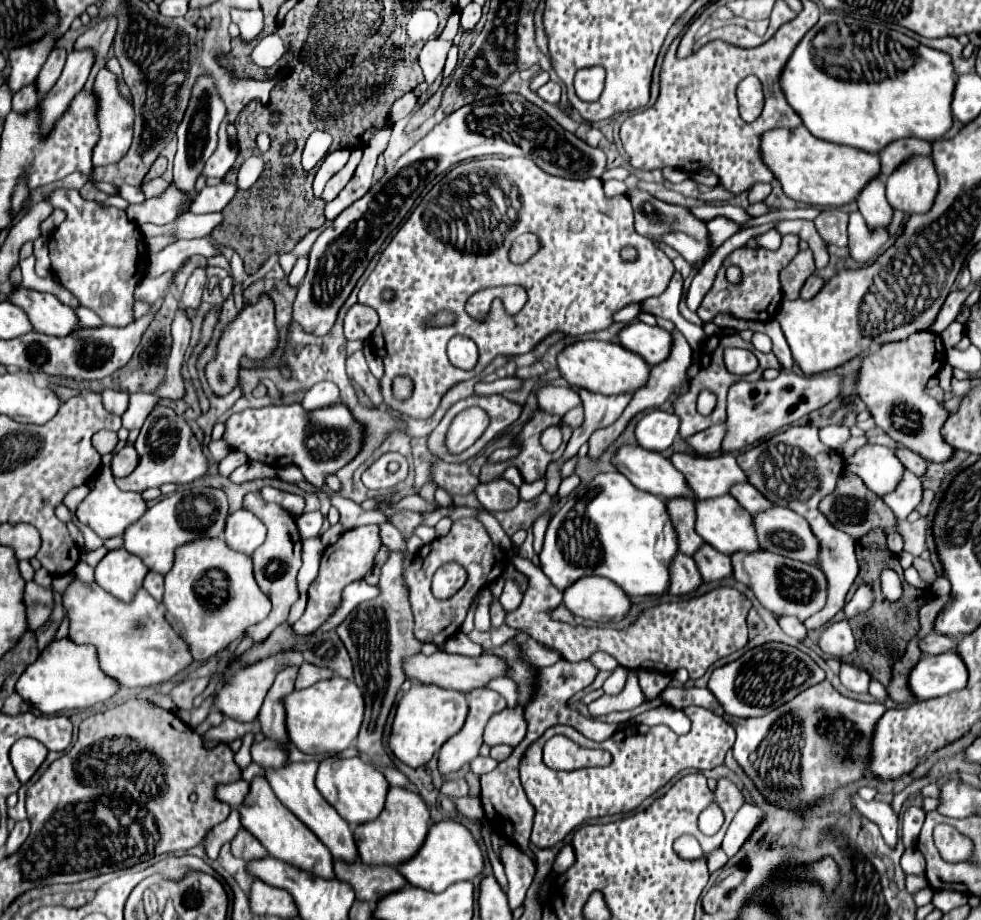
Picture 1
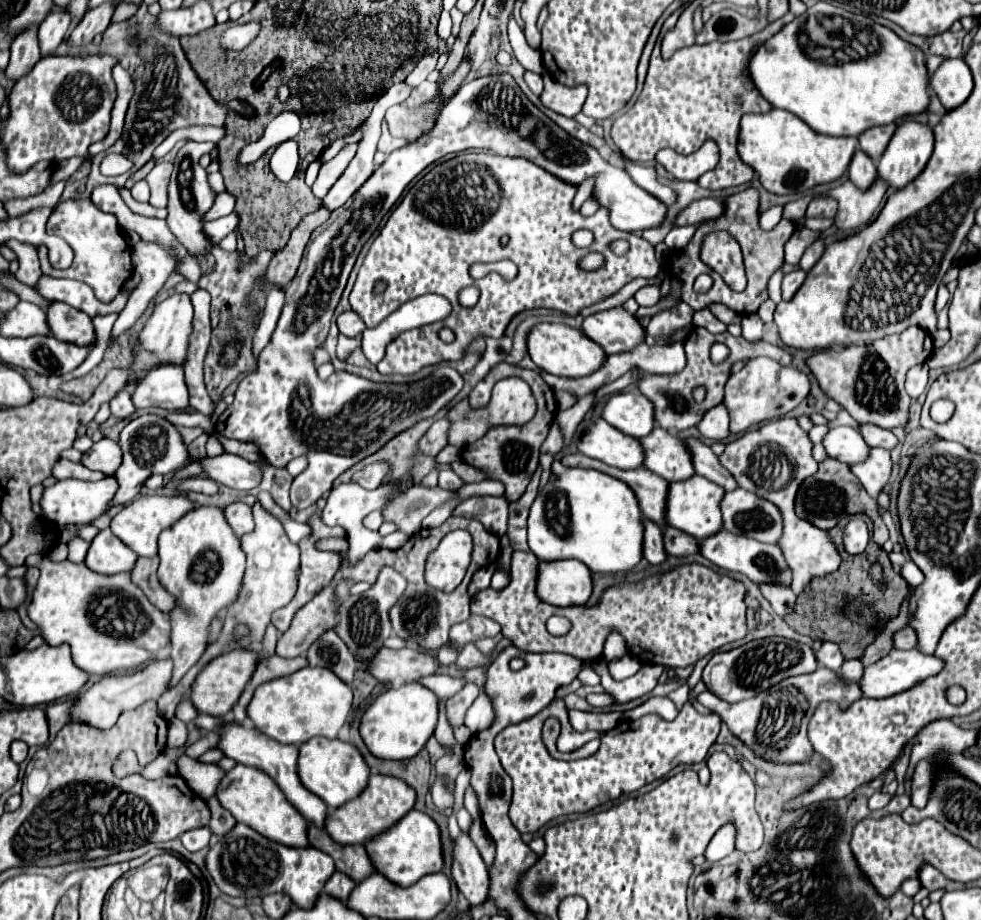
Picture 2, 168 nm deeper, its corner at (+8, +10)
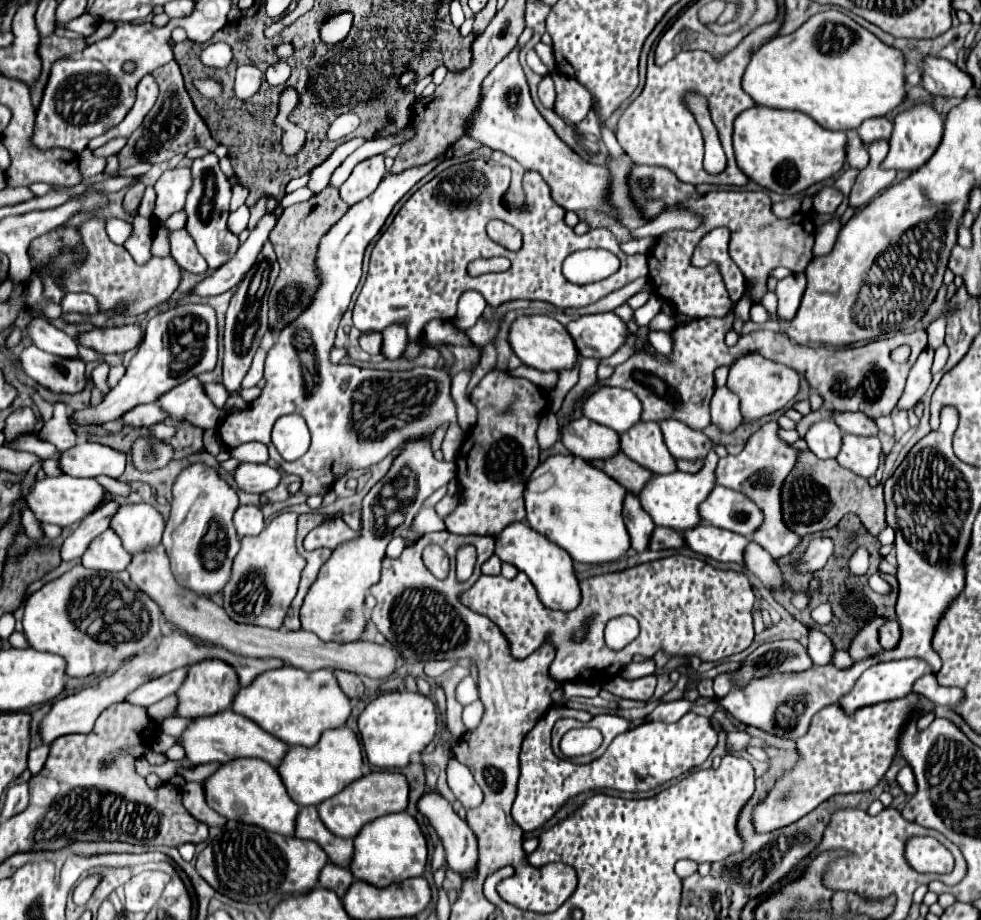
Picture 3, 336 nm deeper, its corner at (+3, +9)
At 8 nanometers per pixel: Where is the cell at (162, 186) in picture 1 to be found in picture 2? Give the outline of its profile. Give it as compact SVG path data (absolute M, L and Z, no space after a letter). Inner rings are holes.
M157 163L153 167L153 171L145 177L145 181L151 187L149 203L153 207L165 207L167 205L167 183L169 183L171 171L173 171L173 163Z

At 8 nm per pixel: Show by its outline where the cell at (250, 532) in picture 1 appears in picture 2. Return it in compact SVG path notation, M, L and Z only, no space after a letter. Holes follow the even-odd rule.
M237 501L237 503L227 505L223 509L223 513L225 513L225 519L227 519L227 523L231 525L231 529L237 537L243 537L245 533L253 531L253 515L251 515L249 505Z

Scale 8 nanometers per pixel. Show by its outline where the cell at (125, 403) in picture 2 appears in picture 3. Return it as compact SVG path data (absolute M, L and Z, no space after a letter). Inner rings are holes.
M142 404L138 408L132 408L122 422L130 424L130 426L152 426L152 424L160 424L166 422L170 416L166 412L160 410L158 404Z

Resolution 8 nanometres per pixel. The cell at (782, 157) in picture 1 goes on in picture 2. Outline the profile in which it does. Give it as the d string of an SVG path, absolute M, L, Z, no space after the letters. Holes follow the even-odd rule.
M771 109L769 113L747 113L741 117L737 151L741 159L755 169L767 191L789 195L805 193L815 185L841 179L847 173L857 147L857 137L827 137L811 131L797 115L783 109Z

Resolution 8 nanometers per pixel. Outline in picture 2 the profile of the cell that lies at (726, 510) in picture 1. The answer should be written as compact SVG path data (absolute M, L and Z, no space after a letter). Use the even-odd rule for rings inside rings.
M693 475L687 481L679 483L669 483L669 497L667 497L667 523L671 527L677 527L695 539L707 539L715 535L715 531L723 529L723 517L721 517L721 507L719 503L723 501L725 491L711 483L705 477Z

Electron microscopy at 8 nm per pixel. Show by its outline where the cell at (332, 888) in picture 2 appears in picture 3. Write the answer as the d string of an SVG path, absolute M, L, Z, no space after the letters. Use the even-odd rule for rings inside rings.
M328 862L324 866L324 870L320 870L320 886L322 888L328 888L328 890L334 890L340 898L346 894L348 886L352 884L352 872L350 870L344 870L332 862Z

